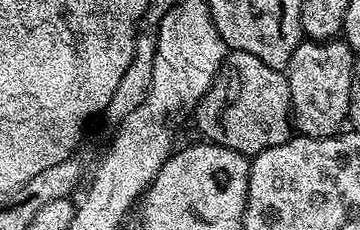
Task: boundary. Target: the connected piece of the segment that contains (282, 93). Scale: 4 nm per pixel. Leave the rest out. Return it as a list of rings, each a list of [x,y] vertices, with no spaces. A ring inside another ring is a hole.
[[[250,52],[225,53],[224,63],[206,96],[196,105],[194,117],[207,141],[245,156],[255,156],[271,146],[286,144],[294,134],[287,73],[270,69],[258,56],[250,56]]]

